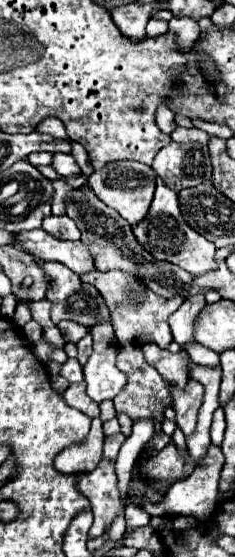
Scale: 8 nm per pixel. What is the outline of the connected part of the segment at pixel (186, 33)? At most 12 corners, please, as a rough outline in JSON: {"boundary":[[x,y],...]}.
{"boundary":[[173,17],[168,29],[177,34],[179,46],[191,46],[201,34],[198,22]]}

